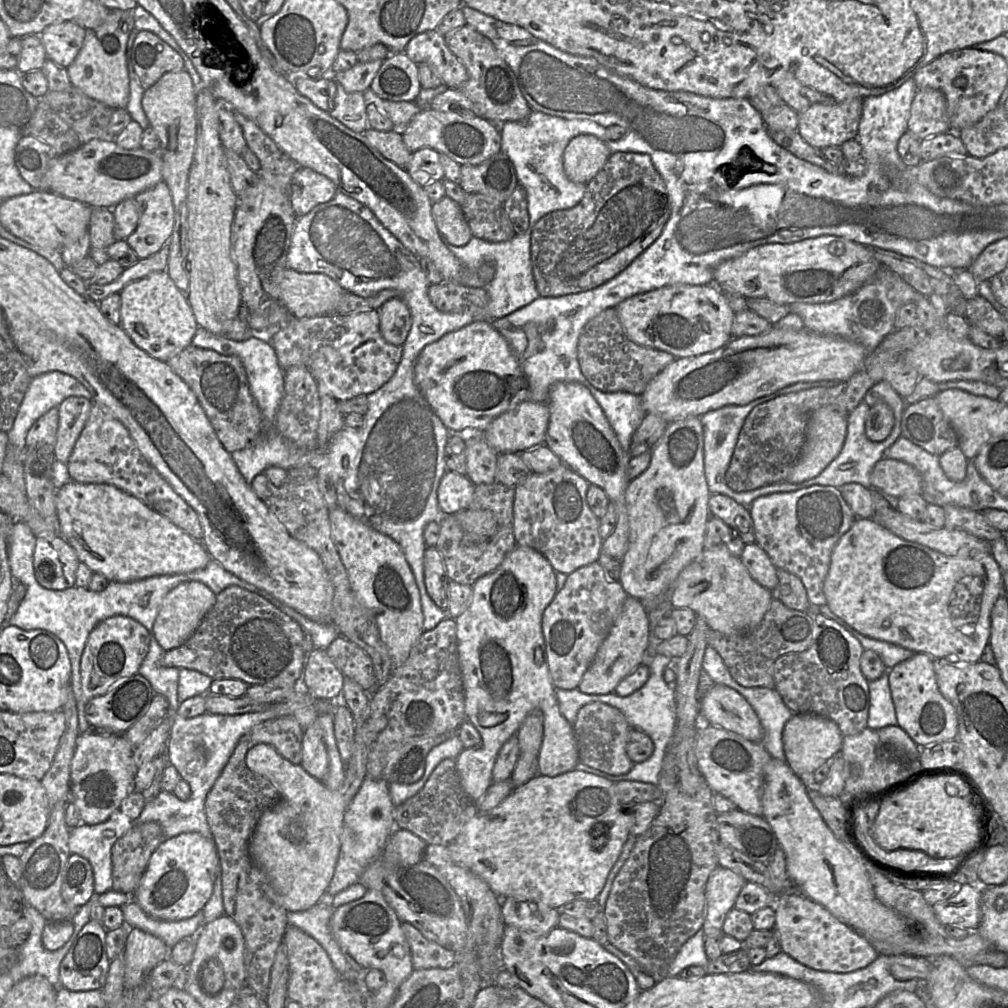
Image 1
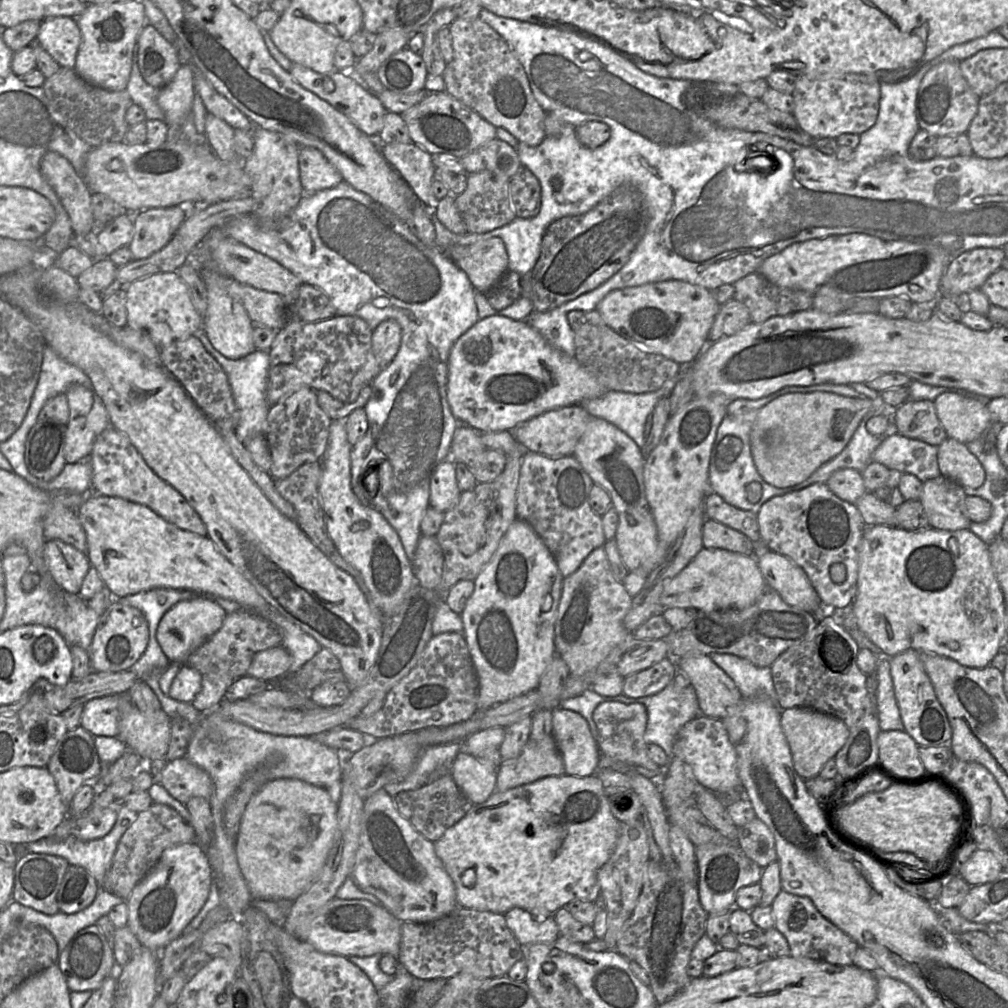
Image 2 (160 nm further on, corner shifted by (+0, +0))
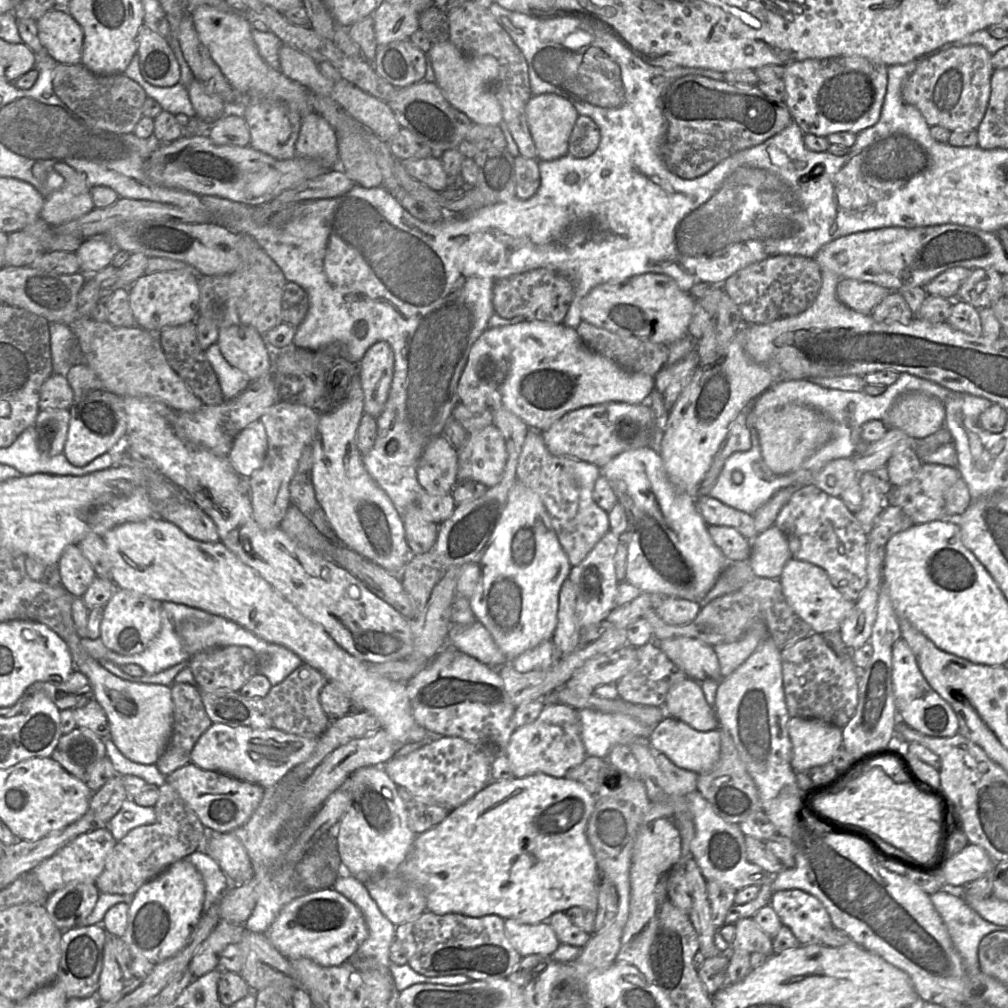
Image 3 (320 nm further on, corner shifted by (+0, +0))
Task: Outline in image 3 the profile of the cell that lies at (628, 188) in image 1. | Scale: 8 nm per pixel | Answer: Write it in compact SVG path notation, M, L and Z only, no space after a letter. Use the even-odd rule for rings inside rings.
M537 268L497 281L493 288L494 311L503 318L522 316L525 320L563 324L574 298L574 285L568 276L549 268Z

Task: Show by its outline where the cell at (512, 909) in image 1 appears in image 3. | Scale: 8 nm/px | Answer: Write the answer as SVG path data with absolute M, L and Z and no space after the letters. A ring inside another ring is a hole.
M505 919L504 929L508 940L522 957L531 954L550 957L560 945L548 922L524 924L515 919Z

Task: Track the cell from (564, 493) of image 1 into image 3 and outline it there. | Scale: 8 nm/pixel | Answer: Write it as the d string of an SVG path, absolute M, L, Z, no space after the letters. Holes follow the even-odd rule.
M529 429L518 459L517 481L540 496L558 541L574 567L585 559L609 531L608 513L601 509L592 497L594 484L601 475L601 468L589 462L552 454L541 433Z

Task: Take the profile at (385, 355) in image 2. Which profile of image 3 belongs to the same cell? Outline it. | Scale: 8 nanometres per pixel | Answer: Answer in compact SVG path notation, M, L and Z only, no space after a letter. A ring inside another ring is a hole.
M378 341L364 354L359 374L364 394L364 413L377 419L387 402L394 371L394 352L386 341Z

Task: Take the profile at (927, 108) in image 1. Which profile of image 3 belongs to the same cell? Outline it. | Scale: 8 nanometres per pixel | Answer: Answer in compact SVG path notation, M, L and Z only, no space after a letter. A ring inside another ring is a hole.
M983 46L953 47L921 60L902 86L903 100L915 106L930 127L941 126L950 131L975 130L981 123L990 98L994 68L991 56Z

